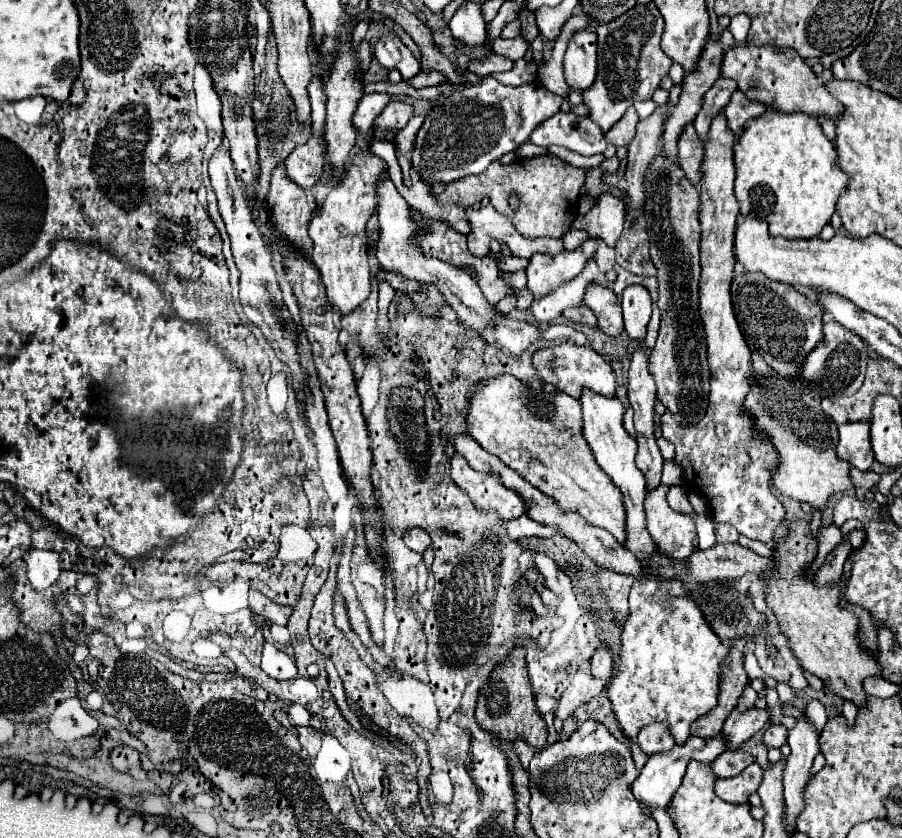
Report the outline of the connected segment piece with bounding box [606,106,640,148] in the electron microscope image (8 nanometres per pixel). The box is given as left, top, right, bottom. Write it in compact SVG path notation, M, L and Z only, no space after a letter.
M634 106L628 108L628 112L606 132L608 142L614 144L616 148L628 146L630 140L634 138L634 134L636 134L636 124L638 124L638 120L640 120L640 118L638 118L638 114L636 114L636 108L634 108Z

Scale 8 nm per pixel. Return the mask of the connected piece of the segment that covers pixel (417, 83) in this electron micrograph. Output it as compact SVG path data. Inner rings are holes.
M418 72L414 78L408 80L408 86L412 88L424 88L424 86L438 86L446 80L440 76L440 72Z

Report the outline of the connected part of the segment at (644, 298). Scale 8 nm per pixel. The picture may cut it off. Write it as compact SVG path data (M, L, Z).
M628 286L622 292L622 310L624 310L624 328L630 338L644 340L646 326L652 316L652 298L650 292L640 286Z

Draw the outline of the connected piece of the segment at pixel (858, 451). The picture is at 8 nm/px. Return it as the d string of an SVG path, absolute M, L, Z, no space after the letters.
M848 422L838 426L838 458L856 466L858 470L868 470L874 462L872 448L868 444L868 422Z

